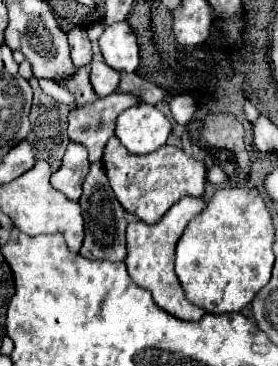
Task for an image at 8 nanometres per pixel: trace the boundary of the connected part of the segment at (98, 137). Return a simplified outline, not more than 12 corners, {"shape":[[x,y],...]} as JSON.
{"shape":[[111,93],[69,113],[69,139],[101,161],[115,119],[139,103]]}

